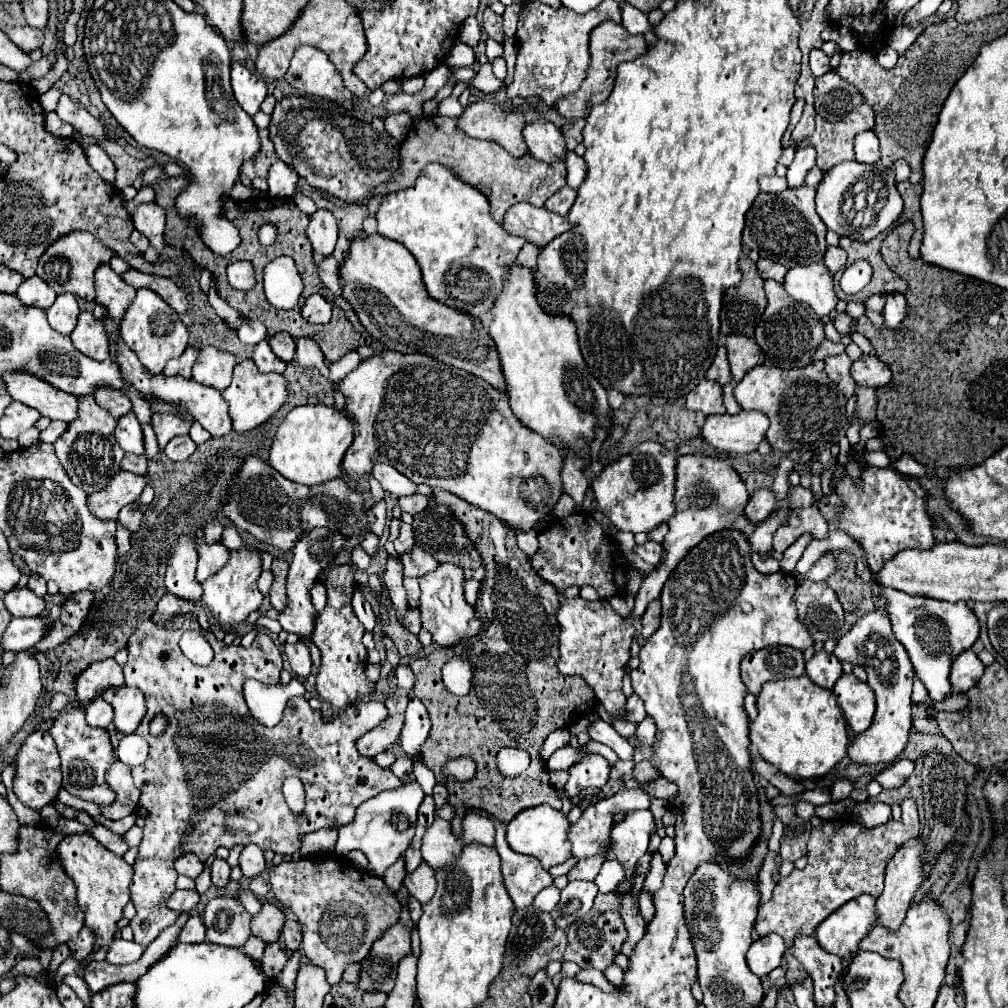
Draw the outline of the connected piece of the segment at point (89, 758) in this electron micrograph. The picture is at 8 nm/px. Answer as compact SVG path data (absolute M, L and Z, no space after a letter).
M76 707L70 711L62 711L56 719L54 725L50 727L50 735L56 741L60 759L62 759L62 787L84 799L84 801L92 801L100 807L108 807L114 803L116 793L112 791L112 787L106 781L106 771L112 763L118 761L114 747L110 743L110 735L106 729L98 729L98 727L90 727L86 723L86 715L84 715L84 707Z

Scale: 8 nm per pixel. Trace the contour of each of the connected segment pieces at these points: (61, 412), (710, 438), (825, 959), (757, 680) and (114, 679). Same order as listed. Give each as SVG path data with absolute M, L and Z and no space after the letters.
M4 375L6 387L14 401L20 401L28 407L38 409L44 417L74 421L78 417L78 399L74 395L56 391L52 385L42 379L34 379L32 375Z
M740 411L738 415L708 415L702 427L702 437L724 453L750 453L756 451L760 441L766 439L770 423L760 411Z
M798 935L792 943L794 957L804 965L814 981L814 1001L818 1007L828 1007L834 1003L834 985L842 971L842 959L828 953L812 935Z
M766 647L752 651L742 659L742 681L748 693L758 695L762 685L772 679L800 677L804 673L802 651L794 647Z
M114 659L92 663L74 679L74 691L78 701L90 701L106 687L120 687L124 685L122 667Z

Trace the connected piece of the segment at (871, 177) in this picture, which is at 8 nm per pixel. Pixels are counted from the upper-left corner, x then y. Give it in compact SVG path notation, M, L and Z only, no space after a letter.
M856 161L832 167L816 189L816 211L826 227L840 237L870 241L894 225L902 213L902 197L896 191L892 167L884 167L882 163L868 167Z

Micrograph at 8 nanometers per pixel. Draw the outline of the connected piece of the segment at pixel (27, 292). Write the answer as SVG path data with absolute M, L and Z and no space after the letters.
M38 275L26 279L18 287L16 295L24 305L34 305L34 307L40 307L40 309L48 309L56 299L54 289L44 279L40 279Z

